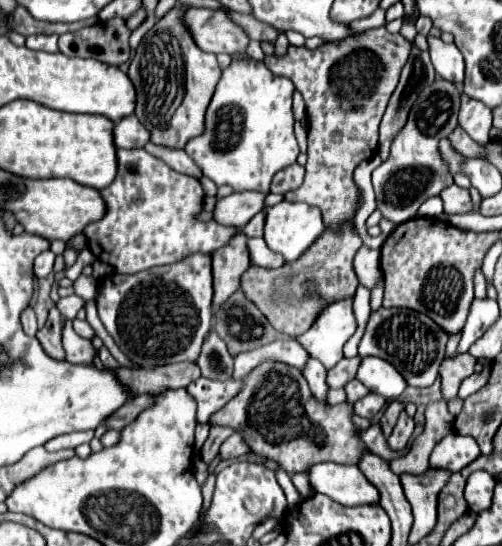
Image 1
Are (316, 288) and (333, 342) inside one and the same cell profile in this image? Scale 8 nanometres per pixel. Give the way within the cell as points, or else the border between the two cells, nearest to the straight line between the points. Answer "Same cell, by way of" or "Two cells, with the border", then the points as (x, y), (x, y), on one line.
Two cells, with the border (297, 339), (305, 332), (308, 332), (309, 328), (313, 327), (313, 324), (319, 319), (321, 312), (326, 311), (331, 304), (345, 298), (353, 299)

